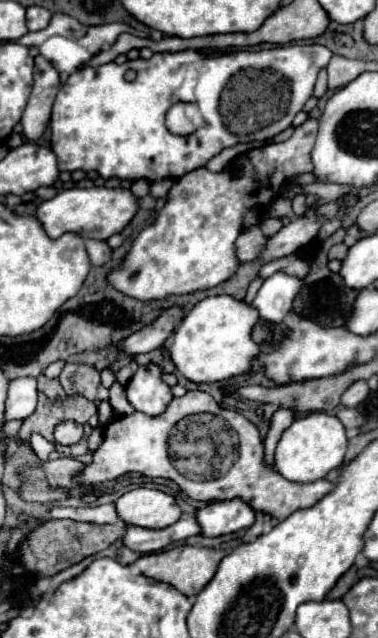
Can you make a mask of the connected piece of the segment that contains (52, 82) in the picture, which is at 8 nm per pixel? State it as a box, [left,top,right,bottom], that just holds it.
[21,56,61,142]

